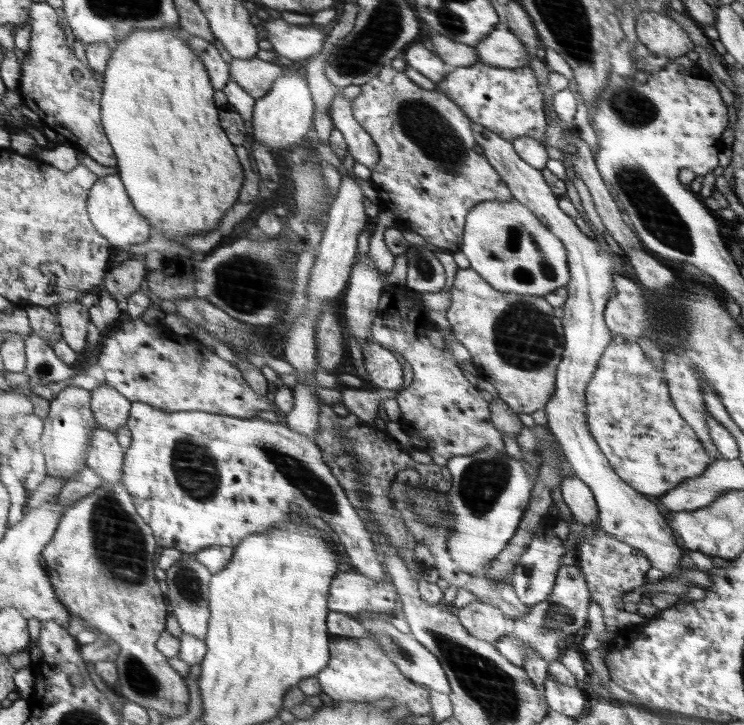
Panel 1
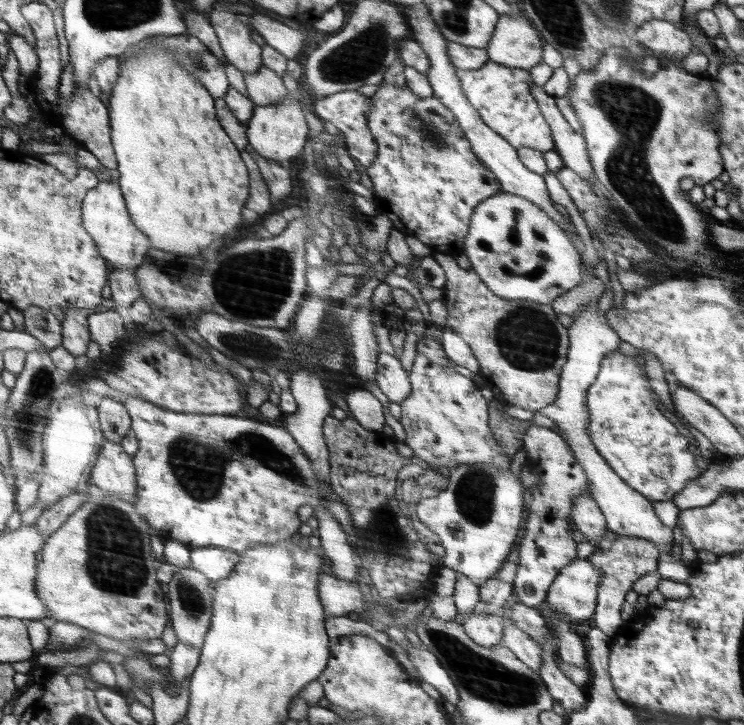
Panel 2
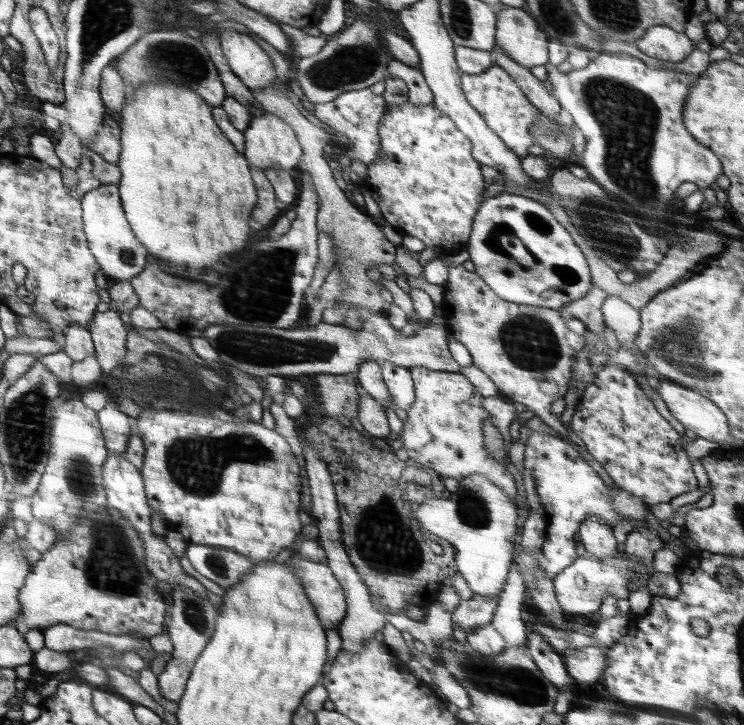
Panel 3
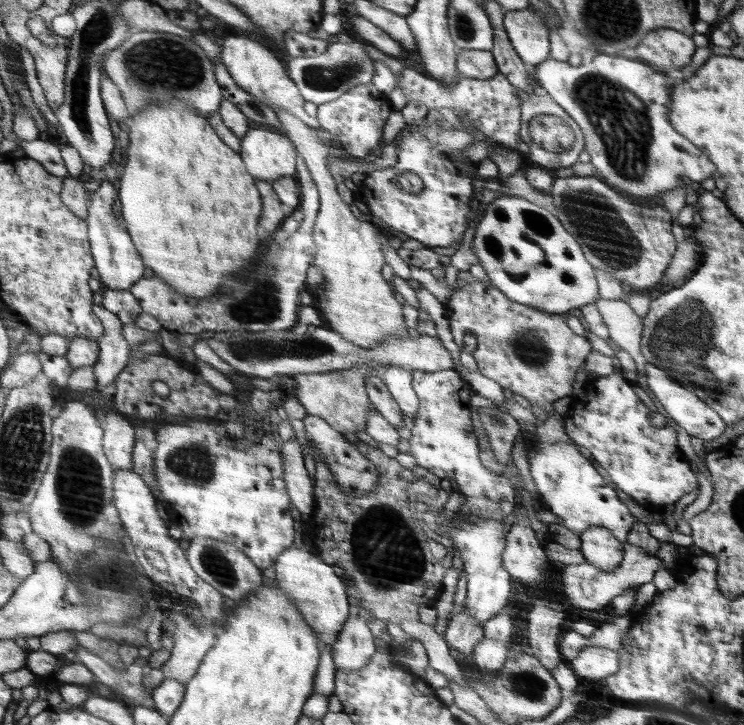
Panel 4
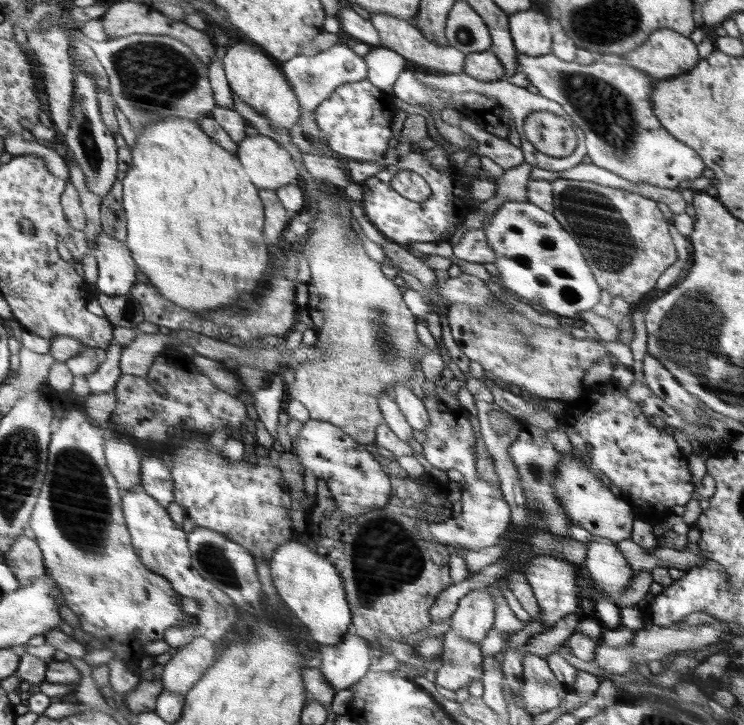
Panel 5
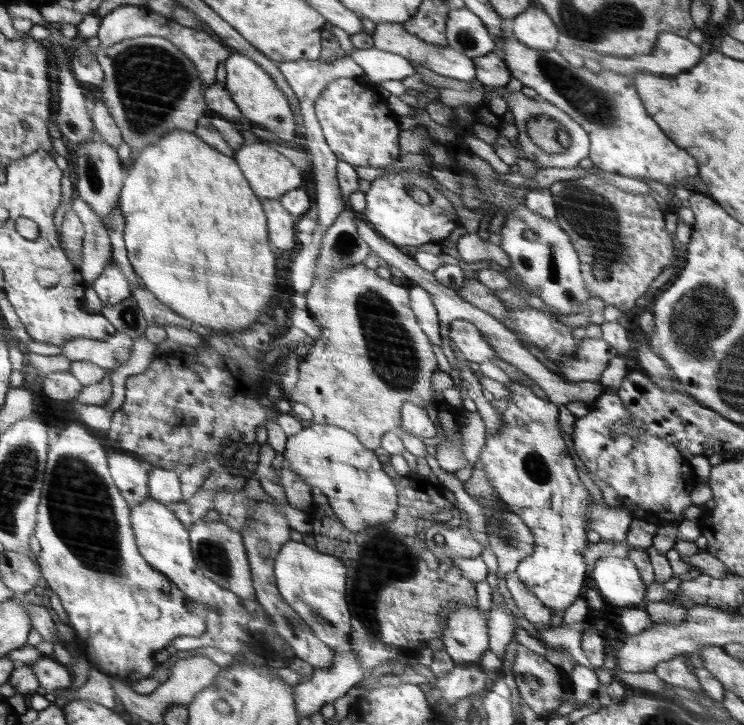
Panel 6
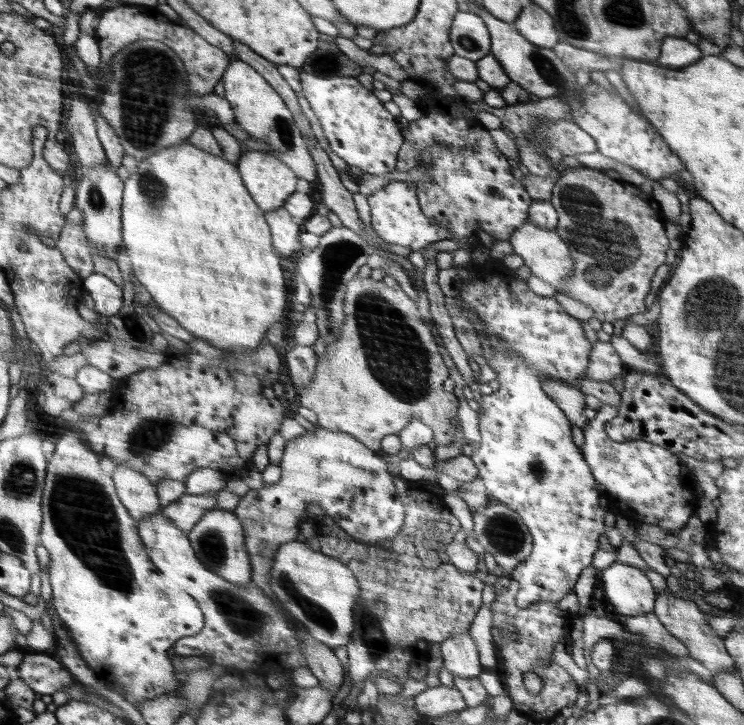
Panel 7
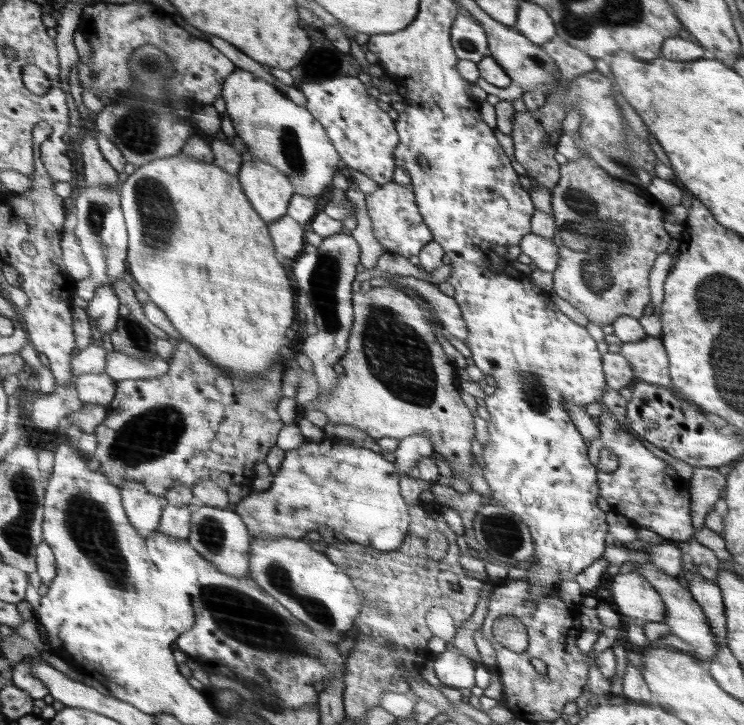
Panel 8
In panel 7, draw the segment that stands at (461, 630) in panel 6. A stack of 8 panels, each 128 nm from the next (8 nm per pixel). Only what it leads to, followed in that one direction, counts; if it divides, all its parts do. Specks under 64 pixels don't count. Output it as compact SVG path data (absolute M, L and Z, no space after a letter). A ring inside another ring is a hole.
M468 631L457 632L440 643L444 667L454 678L474 678L484 671L475 641Z

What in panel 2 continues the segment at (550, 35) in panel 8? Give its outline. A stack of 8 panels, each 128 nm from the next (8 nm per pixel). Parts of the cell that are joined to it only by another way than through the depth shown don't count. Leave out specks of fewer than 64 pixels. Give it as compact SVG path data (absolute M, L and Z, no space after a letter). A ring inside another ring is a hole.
M514 6L516 16L501 16L489 44L485 46L492 62L530 70L544 60L544 42L538 30Z

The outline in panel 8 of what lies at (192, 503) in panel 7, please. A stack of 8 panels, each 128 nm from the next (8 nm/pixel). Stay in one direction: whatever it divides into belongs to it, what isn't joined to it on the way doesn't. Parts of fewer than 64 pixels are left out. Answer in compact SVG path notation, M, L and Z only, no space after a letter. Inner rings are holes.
M198 503L190 505L172 506L166 505L161 512L161 519L158 530L168 537L174 539L188 538L192 532L192 522L190 522L190 514L197 507Z

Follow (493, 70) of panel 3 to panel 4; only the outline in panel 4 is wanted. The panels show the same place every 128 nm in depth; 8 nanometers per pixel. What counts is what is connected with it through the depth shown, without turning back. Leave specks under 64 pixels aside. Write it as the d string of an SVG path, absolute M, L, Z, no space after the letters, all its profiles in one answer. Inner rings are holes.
M404 68L402 76L397 79L396 86L402 89L407 102L418 101L426 105L428 110L441 107L452 108L452 110L462 109L466 117L472 119L470 123L477 126L481 137L490 138L500 146L519 152L517 147L522 141L520 137L520 97L516 95L517 88L508 81L504 74L498 72L486 80L460 77L452 88L446 88L417 70Z

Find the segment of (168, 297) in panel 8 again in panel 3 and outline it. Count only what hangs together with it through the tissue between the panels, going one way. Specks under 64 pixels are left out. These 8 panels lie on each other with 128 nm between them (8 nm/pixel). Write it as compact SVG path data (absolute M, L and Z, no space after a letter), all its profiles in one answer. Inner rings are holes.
M168 80L148 81L129 92L121 120L123 152L118 166L123 171L123 180L119 186L126 219L149 252L163 262L176 264L174 275L186 272L189 280L195 280L198 268L214 264L222 254L242 250L250 232L248 218L256 204L257 188L250 180L248 159L228 142L212 118L212 109L205 98L189 86Z

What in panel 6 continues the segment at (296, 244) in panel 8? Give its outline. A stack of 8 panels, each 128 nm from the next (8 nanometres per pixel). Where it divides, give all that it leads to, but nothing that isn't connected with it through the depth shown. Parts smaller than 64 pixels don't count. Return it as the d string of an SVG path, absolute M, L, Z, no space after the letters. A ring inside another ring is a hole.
M278 199L262 200L262 203L266 206L266 214L269 218L270 242L275 248L288 250L290 246L294 246L294 222L296 222L296 218L282 207Z

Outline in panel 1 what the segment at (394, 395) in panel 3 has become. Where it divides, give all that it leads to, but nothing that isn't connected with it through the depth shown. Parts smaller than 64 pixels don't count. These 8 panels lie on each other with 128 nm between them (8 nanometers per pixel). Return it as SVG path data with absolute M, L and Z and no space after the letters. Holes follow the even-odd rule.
M368 341L362 347L362 368L366 370L368 378L380 389L402 390L404 385L402 365L398 363L391 350L381 343Z

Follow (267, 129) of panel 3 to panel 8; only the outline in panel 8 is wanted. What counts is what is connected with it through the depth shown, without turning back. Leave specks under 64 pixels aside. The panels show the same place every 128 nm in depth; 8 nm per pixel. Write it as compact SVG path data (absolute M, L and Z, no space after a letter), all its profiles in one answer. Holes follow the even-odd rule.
M253 158L241 165L237 178L249 202L265 222L276 222L288 214L296 188L277 167Z

